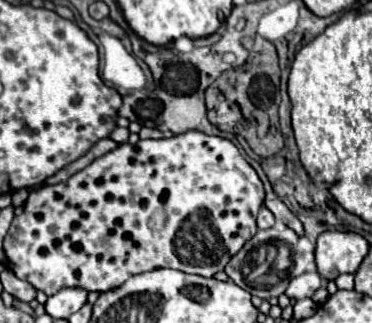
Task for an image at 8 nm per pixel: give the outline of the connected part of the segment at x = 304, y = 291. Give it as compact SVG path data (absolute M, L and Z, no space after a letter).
M305 272L291 280L285 294L291 300L303 300L303 298L311 298L319 286L323 286L323 278L317 272Z

